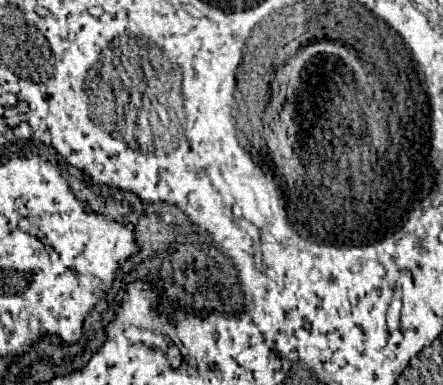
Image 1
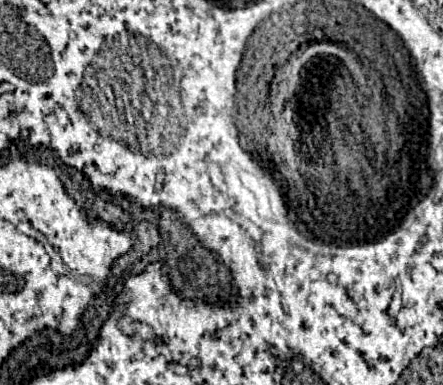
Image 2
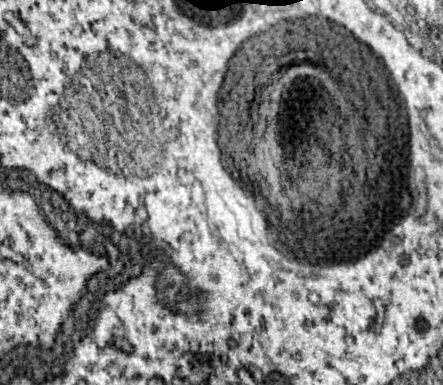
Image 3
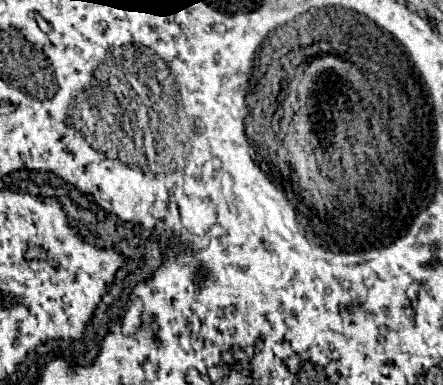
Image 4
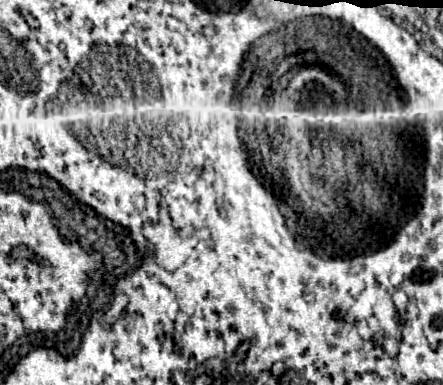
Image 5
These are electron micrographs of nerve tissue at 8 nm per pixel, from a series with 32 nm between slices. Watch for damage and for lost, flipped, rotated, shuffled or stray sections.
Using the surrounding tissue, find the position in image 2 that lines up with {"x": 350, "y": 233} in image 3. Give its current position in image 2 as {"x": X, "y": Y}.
{"x": 369, "y": 212}

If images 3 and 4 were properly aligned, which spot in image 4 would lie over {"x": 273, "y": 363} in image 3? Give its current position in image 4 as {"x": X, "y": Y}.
{"x": 307, "y": 353}

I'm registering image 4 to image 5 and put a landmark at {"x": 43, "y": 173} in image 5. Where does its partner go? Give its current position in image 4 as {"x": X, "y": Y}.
{"x": 51, "y": 177}

